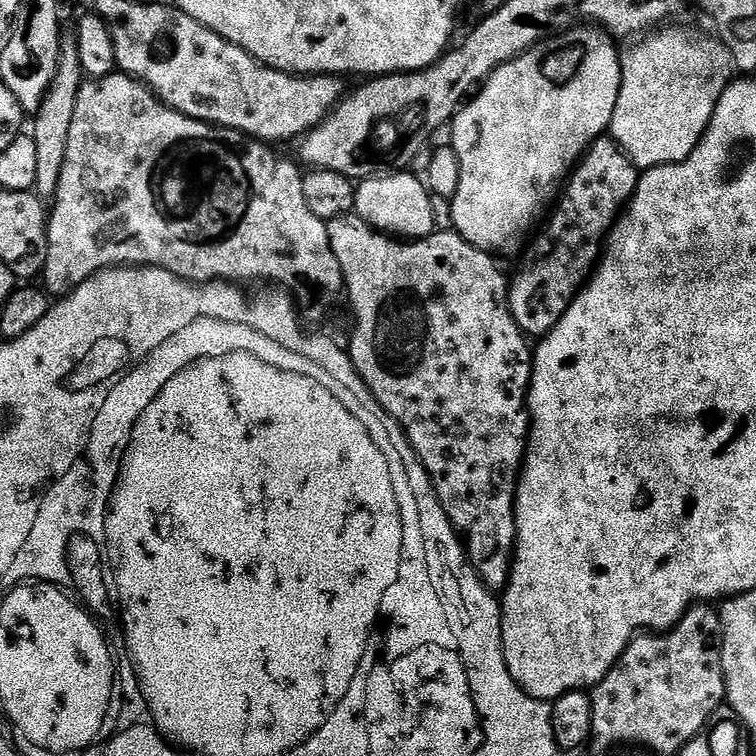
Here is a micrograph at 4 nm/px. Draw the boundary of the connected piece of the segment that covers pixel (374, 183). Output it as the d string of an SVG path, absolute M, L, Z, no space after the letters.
M404 170L397 171L397 176L373 175L359 181L356 190L355 215L361 216L370 227L378 232L391 234L396 238L423 238L431 236L436 222L432 213L432 196L425 181L416 176L407 176Z

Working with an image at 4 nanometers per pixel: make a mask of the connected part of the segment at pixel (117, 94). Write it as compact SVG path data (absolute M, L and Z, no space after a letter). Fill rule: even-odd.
M117 70L111 72L108 76L103 76L97 80L89 79L87 82L80 85L78 90L78 103L74 105L74 123L70 125L70 142L66 142L66 160L62 162L62 176L58 178L58 190L54 197L54 203L51 205L52 216L47 217L48 221L48 257L44 263L42 273L43 287L47 289L53 297L63 298L77 288L82 282L86 282L91 276L95 276L97 272L103 272L106 268L118 268L121 266L147 266L149 268L161 268L170 274L174 274L183 280L191 280L192 283L202 285L209 282L244 282L240 280L269 280L269 285L279 286L283 291L291 294L294 297L294 303L303 319L320 320L332 307L336 304L336 299L341 299L344 292L344 275L338 266L338 258L334 258L334 250L330 246L330 234L325 221L319 220L314 214L310 214L310 206L306 206L306 197L302 195L302 182L304 181L304 172L291 159L283 160L280 156L275 156L271 152L267 143L251 139L244 135L243 132L235 132L232 128L218 128L208 124L204 120L195 120L186 114L182 114L178 110L174 110L170 106L166 106L161 100L156 97L149 88L144 85L141 80L135 80L133 76L125 76L123 72Z

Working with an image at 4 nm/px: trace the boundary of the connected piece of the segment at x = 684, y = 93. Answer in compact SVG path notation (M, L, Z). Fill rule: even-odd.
M668 27L653 30L633 43L637 44L626 56L632 69L622 74L618 106L614 106L610 135L640 170L680 164L690 158L708 129L718 98L734 76L732 56L715 35L692 37L684 28ZM647 48L652 48L652 68L644 68L640 61Z

